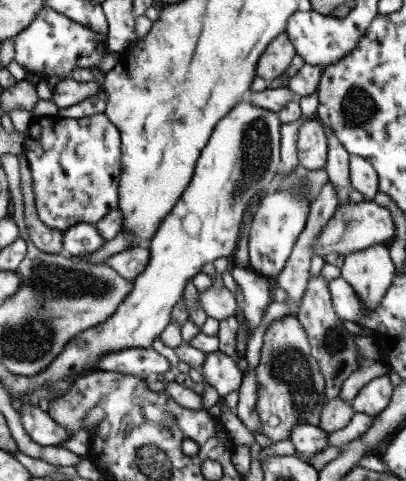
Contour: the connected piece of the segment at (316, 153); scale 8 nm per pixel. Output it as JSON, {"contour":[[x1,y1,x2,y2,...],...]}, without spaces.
{"contour":[[311,118,302,122,297,132,298,164,307,170,324,168,327,152,324,127,316,118]]}

